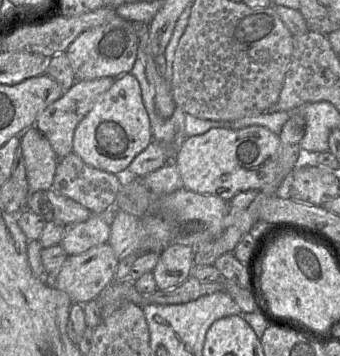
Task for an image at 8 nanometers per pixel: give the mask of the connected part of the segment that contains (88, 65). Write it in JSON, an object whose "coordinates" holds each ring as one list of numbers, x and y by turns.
{"coordinates":[[118,16,98,27,81,33,68,47,66,54,71,62,75,80,93,80,130,73,138,51,138,37,132,21]]}

